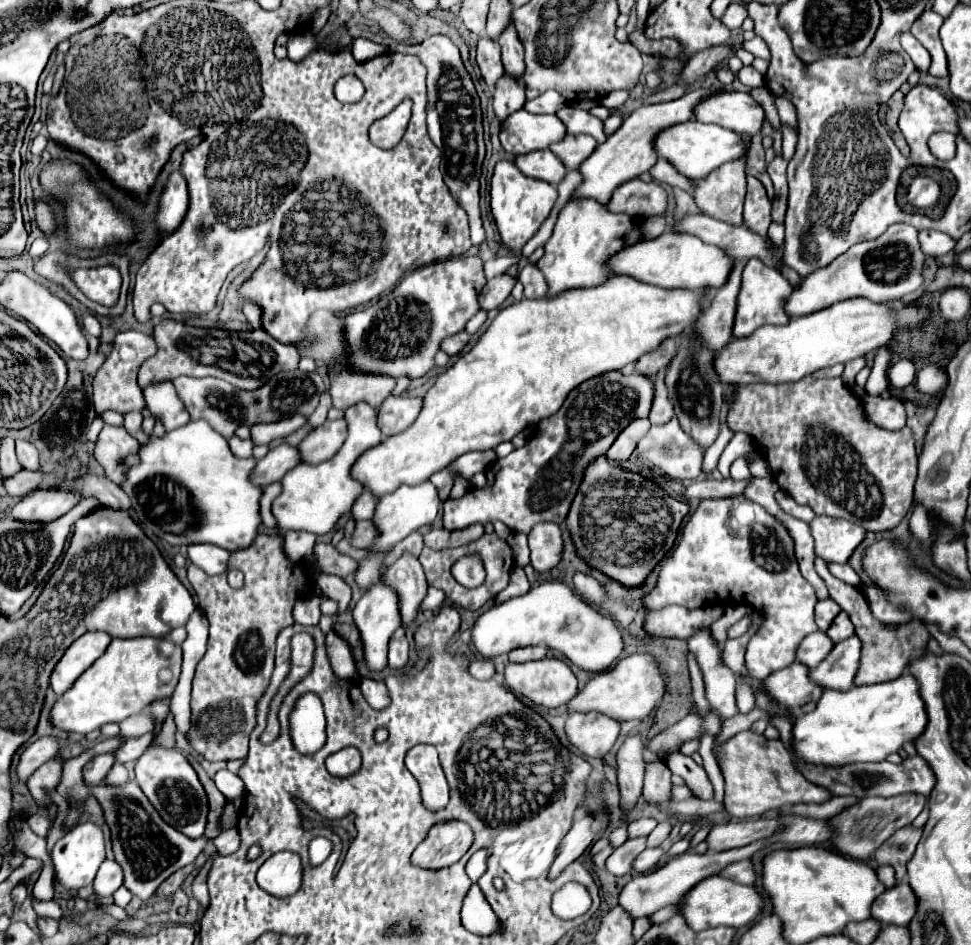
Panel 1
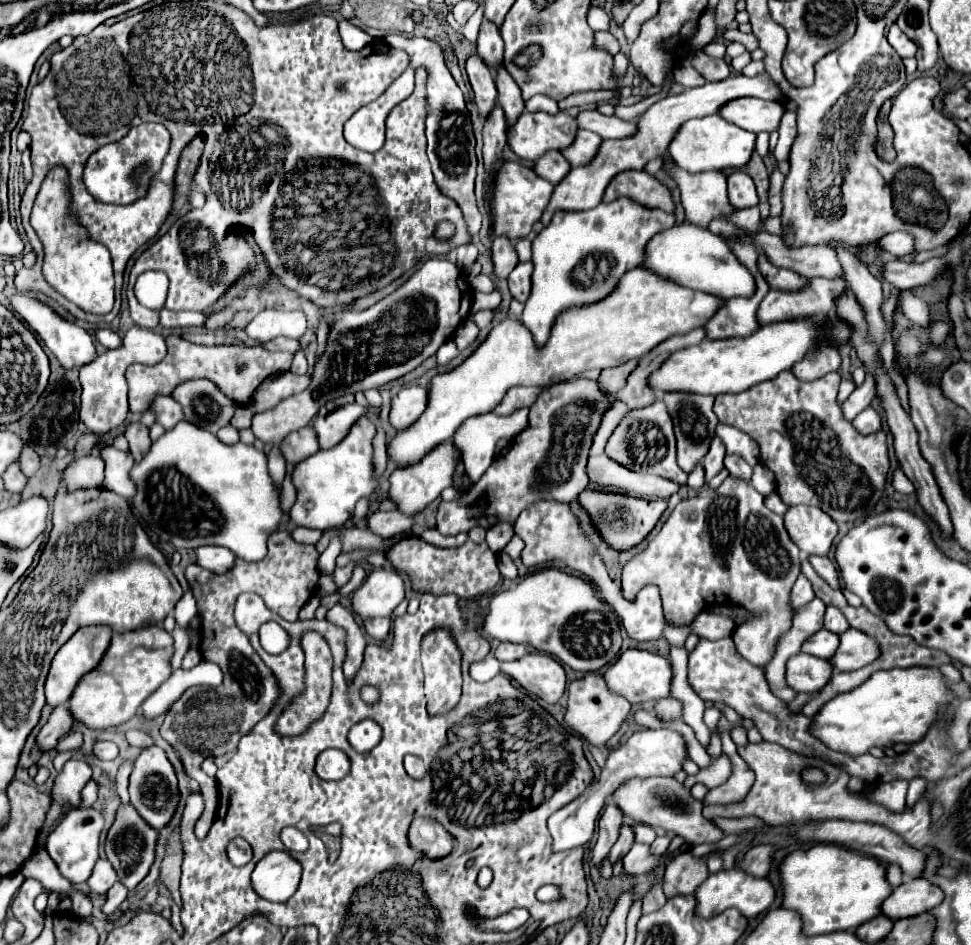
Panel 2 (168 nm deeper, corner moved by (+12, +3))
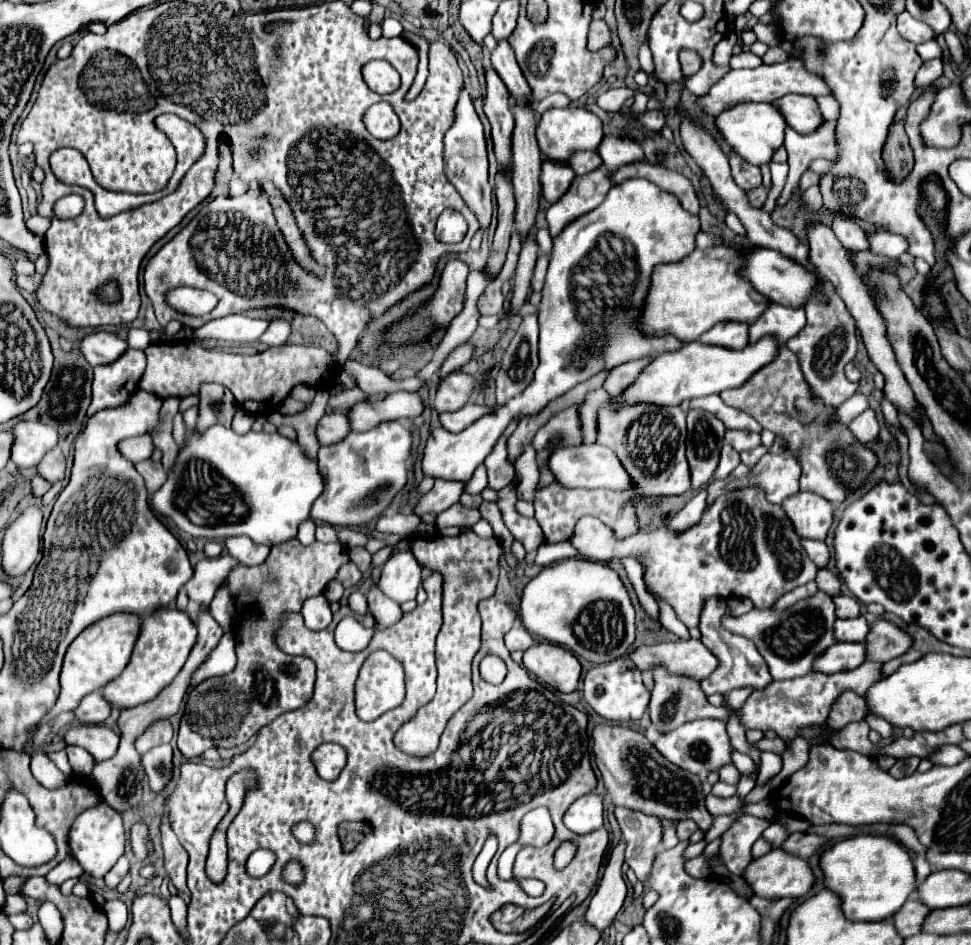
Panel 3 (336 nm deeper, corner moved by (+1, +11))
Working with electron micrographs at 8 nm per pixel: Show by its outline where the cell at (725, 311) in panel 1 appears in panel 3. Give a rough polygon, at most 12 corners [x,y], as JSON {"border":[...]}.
{"border":[[633,360],[609,370],[603,388],[621,392],[651,360]]}

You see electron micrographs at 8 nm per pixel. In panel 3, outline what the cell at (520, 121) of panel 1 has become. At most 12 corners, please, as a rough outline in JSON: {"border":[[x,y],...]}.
{"border":[[551,108],[537,124],[539,148],[565,162],[597,150],[601,120],[585,108]]}

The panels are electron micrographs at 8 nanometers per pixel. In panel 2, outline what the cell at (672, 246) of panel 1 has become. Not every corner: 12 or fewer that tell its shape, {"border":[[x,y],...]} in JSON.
{"border":[[672,226],[642,268],[680,286],[752,296],[752,274],[708,228]]}

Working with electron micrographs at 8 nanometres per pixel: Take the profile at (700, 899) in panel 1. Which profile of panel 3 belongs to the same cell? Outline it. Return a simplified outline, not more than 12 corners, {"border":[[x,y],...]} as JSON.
{"border":[[785,850],[751,860],[743,878],[761,898],[801,898],[809,862]]}

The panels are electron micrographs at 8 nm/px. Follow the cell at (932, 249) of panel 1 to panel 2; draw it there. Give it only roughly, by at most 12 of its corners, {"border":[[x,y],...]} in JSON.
{"border":[[892,232],[882,238],[894,256],[914,254],[914,236]]}

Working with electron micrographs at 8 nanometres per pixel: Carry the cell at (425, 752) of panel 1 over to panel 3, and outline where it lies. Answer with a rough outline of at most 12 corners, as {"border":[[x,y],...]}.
{"border":[[473,530],[413,538],[443,572],[437,694],[395,734],[429,756],[471,698],[477,604],[495,592],[503,548]]}

